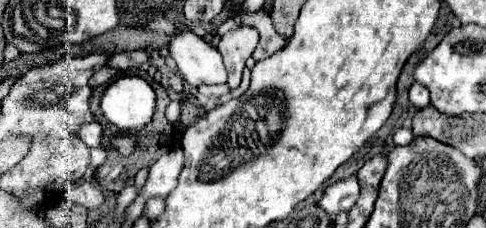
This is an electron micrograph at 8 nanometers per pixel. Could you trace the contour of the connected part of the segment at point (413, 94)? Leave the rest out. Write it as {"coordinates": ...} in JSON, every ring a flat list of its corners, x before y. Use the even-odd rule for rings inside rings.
{"coordinates":[[413,83,409,89,409,103,415,105,417,109,423,109,425,105,429,105,429,91,423,85]]}

